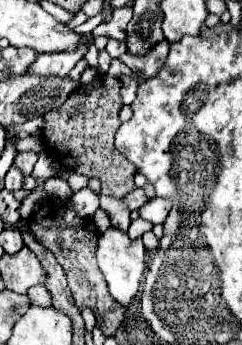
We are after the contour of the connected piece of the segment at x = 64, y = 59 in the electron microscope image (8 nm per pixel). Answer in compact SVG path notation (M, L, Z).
M82 41L74 53L42 53L28 65L26 75L60 75L66 77L70 69L84 57L88 41Z

